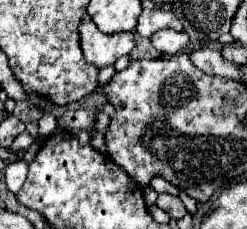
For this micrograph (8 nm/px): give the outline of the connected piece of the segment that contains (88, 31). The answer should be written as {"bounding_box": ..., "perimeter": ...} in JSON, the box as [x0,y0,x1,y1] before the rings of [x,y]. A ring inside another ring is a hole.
{"bounding_box":[80,21,134,69],"perimeter":[[[92,21],[80,25],[80,43],[84,59],[98,69],[114,65],[116,59],[128,55],[134,49],[134,33],[102,33]]]}

